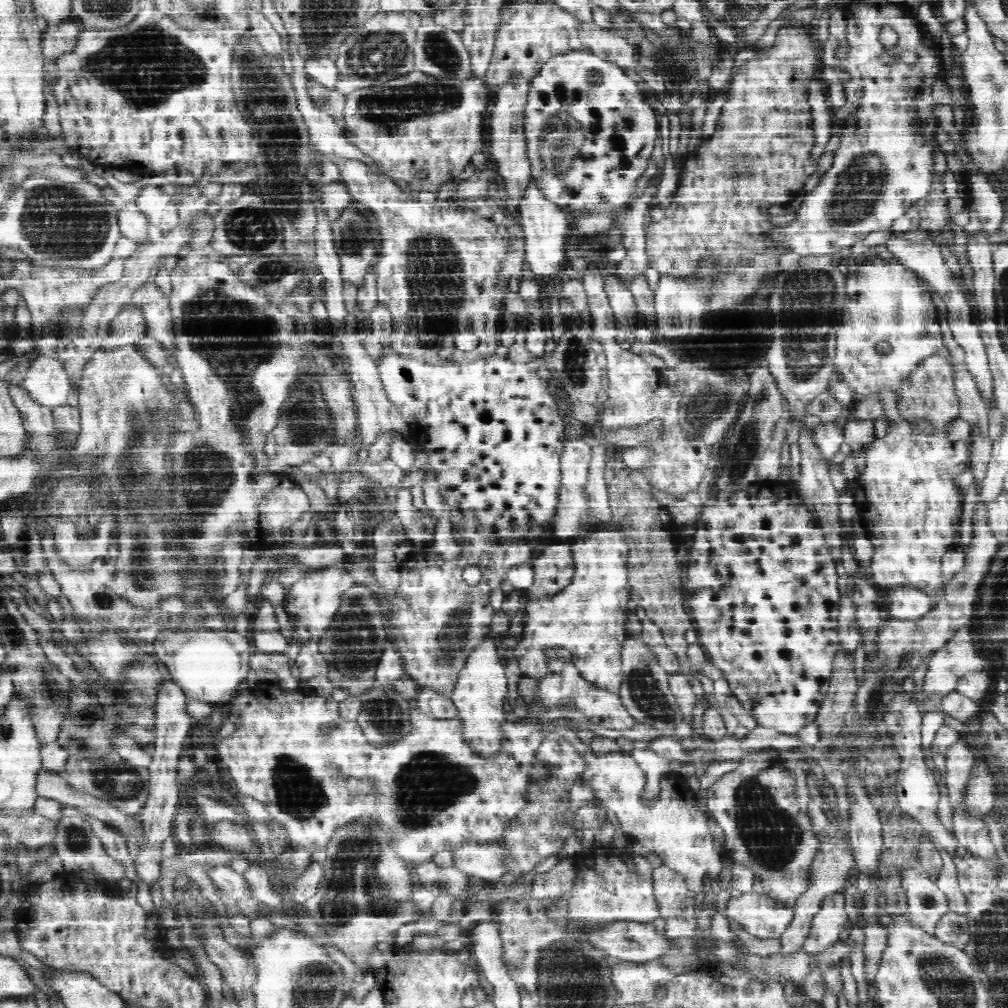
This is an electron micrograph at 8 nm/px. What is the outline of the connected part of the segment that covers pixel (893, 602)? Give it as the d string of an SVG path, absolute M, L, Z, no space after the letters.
M900 588L890 596L890 614L898 620L918 620L934 608L934 598L916 588Z

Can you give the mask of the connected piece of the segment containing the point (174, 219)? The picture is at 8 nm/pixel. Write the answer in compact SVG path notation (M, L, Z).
M144 187L136 197L136 204L149 218L155 233L167 233L180 225L177 203L161 187Z

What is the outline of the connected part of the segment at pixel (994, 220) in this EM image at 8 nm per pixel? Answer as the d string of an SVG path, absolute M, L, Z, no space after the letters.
M980 175L971 180L974 188L975 200L969 206L969 222L963 227L969 236L986 235L999 237L998 228L1004 220L1004 204L1000 196L996 195L995 188L989 186Z

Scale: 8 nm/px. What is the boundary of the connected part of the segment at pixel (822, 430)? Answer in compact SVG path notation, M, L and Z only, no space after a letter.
M822 421L815 428L811 429L809 442L813 448L817 449L817 453L821 456L821 460L825 462L830 476L830 472L834 472L832 469L837 465L834 462L834 456L838 454L840 447L845 442L842 429L836 427L833 421Z

